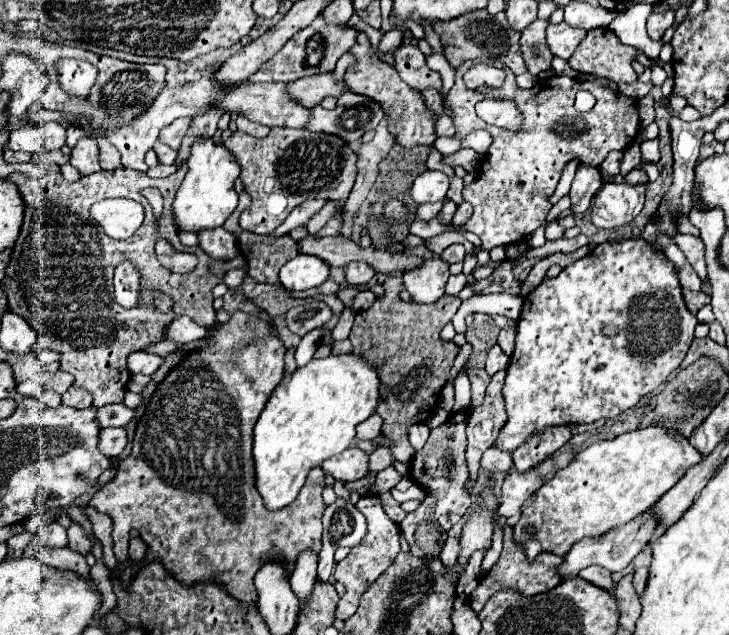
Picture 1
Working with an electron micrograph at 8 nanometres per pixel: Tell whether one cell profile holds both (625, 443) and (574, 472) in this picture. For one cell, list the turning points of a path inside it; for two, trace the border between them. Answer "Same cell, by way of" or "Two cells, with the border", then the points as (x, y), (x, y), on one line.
Same cell, by way of (593, 463)

